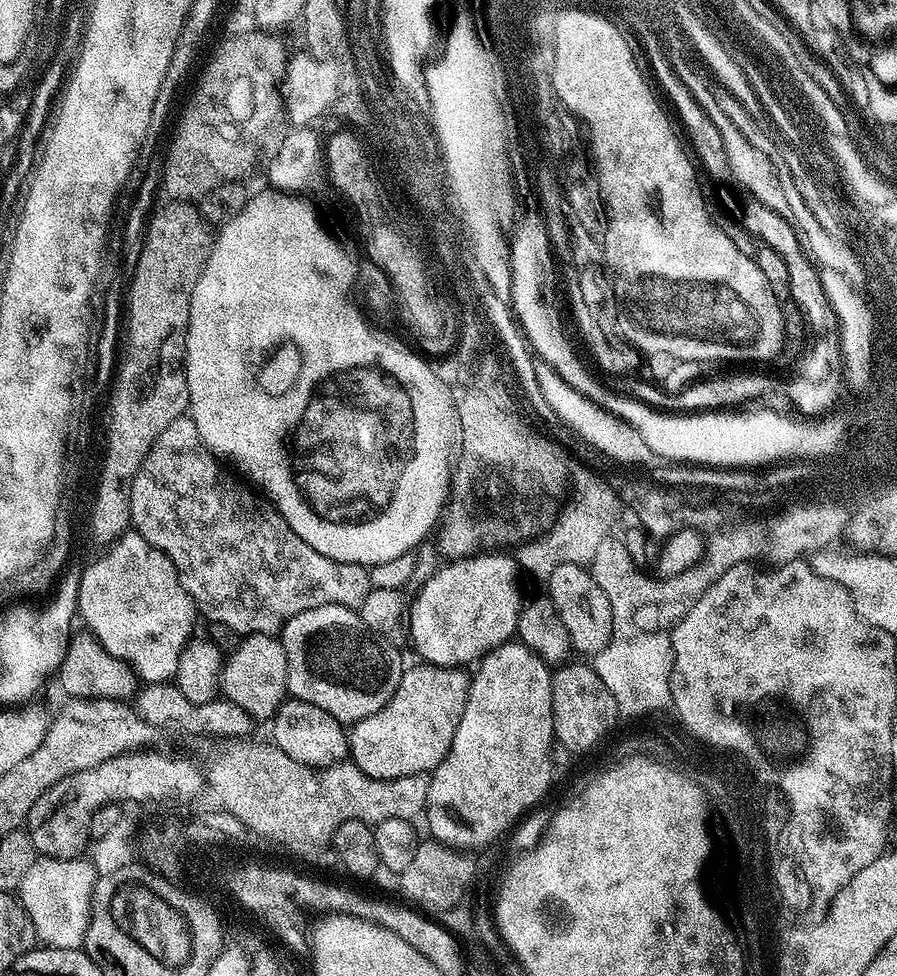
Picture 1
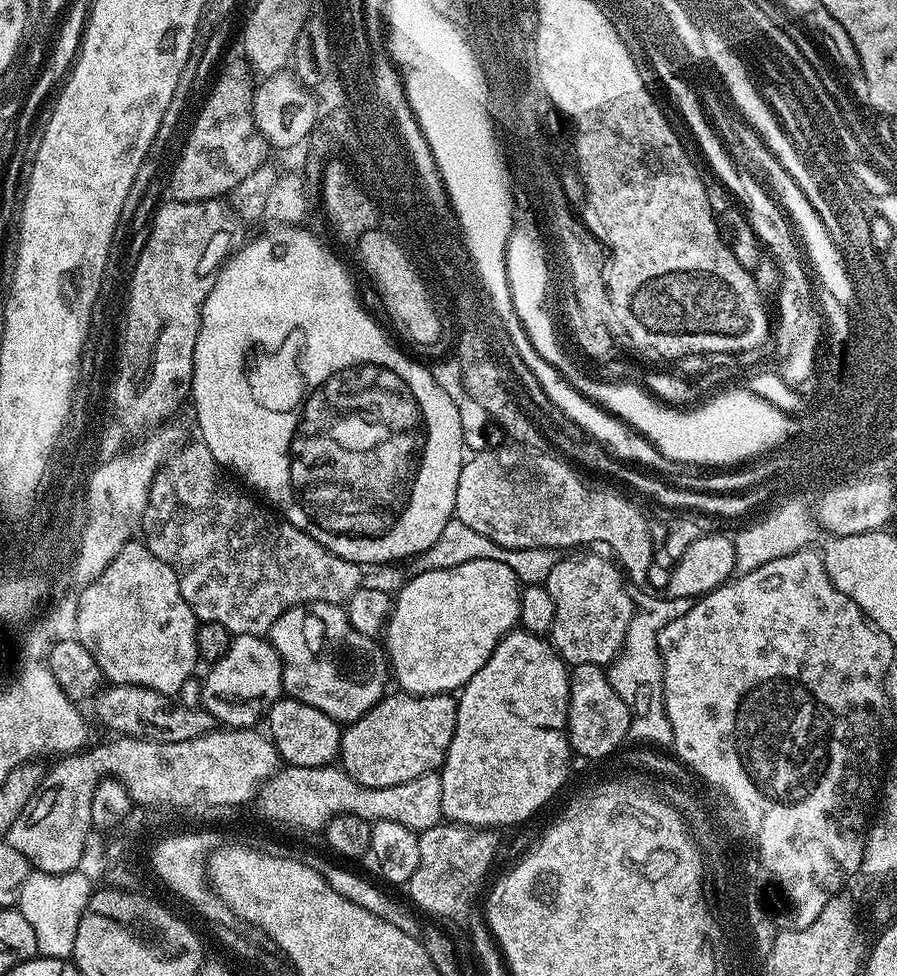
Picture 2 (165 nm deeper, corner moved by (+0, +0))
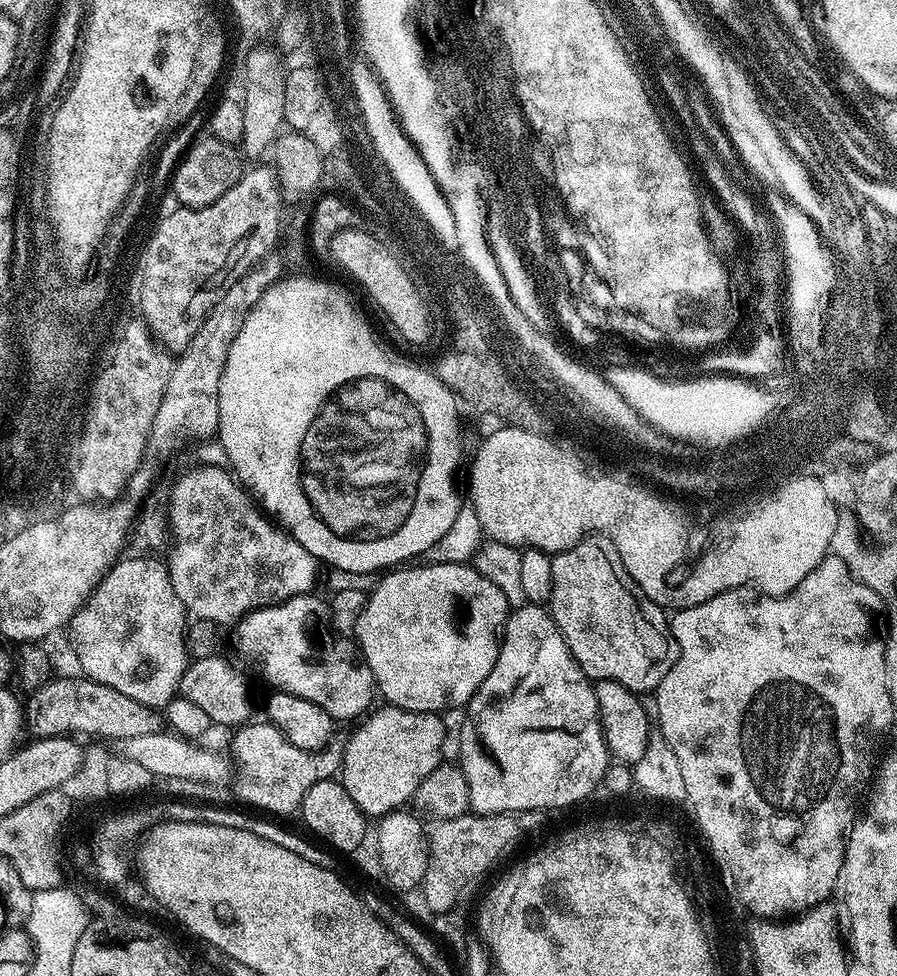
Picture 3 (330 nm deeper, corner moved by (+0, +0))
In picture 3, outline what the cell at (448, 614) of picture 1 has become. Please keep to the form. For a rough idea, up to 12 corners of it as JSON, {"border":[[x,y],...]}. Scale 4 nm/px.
{"border":[[471,563],[400,566],[354,633],[389,705],[467,705],[510,598]]}

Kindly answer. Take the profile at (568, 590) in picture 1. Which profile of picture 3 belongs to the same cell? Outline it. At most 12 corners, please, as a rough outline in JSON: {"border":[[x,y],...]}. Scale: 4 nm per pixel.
{"border":[[610,538],[555,553],[552,620],[585,676],[637,694],[670,620]]}

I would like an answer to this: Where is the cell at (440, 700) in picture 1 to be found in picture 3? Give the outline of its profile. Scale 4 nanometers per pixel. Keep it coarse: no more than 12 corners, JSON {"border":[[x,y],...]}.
{"border":[[377,707],[338,773],[368,818],[442,762],[437,713]]}

